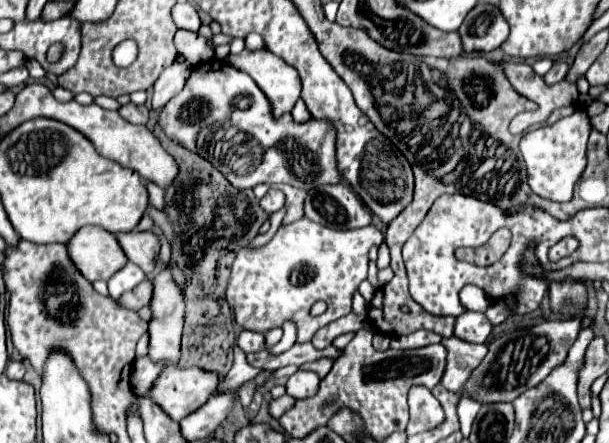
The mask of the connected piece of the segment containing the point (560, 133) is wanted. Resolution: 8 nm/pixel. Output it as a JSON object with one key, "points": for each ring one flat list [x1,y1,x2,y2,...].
{"points":[[577,109,572,115,560,118,556,124,532,130,524,134,520,152,528,168,528,184,538,196,570,202,574,196,574,184,586,170,586,144,590,136,590,118,586,110]]}

